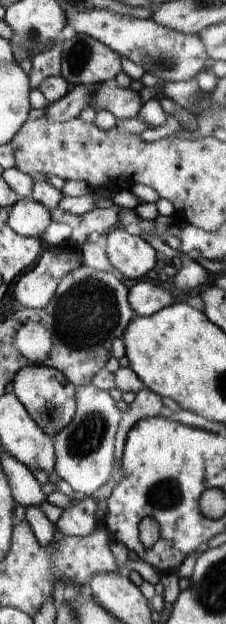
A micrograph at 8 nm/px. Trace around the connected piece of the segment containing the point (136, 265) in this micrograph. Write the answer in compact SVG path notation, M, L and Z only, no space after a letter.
M122 226L116 227L107 235L107 247L105 249L112 267L129 279L136 279L137 281L158 266L156 251L151 244L142 239L141 236L129 234Z

